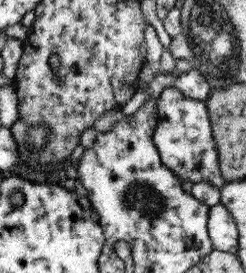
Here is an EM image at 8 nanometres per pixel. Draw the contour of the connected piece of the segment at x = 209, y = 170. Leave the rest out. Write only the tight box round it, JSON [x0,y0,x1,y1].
[153,86,224,189]

